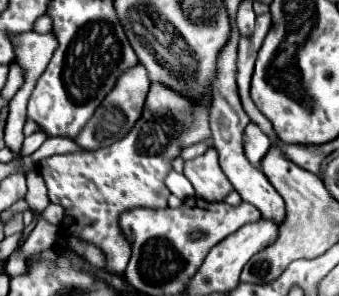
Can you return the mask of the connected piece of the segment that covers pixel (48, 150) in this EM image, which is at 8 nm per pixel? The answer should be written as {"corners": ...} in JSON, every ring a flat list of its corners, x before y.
{"corners":[[47,138,43,144,41,144,41,148,35,152,35,154,31,154,29,158,31,158,31,162,33,162,33,166,39,162,39,160,43,160,43,158,47,158,47,156,53,156,53,154,61,154,61,152,79,152,81,148,73,142,73,140,69,140,69,138]]}

